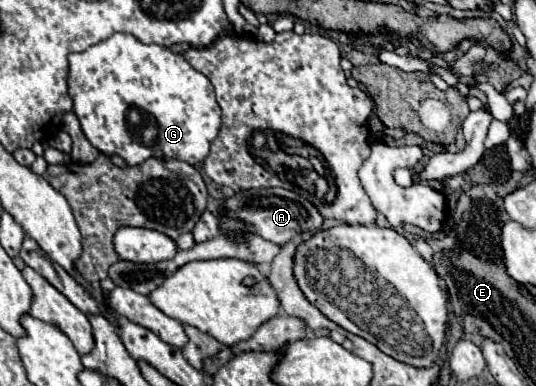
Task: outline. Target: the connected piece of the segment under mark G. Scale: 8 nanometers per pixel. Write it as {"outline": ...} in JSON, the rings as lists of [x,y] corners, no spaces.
{"outline":[[[117,32],[83,52],[69,54],[67,84],[73,112],[87,140],[107,156],[121,156],[129,166],[137,166],[147,158],[177,158],[195,166],[207,158],[209,146],[219,134],[221,108],[209,78],[197,72],[181,54],[173,54],[159,44],[143,44],[131,34]]]}

